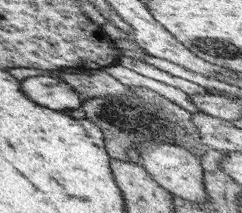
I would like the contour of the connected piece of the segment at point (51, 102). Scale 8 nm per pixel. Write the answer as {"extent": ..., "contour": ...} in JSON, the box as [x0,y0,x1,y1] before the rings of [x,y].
{"extent":[20,76,83,111],"contour":[[[32,76],[20,81],[20,89],[36,105],[52,111],[76,109],[83,105],[80,95],[62,79],[50,76]]]}

